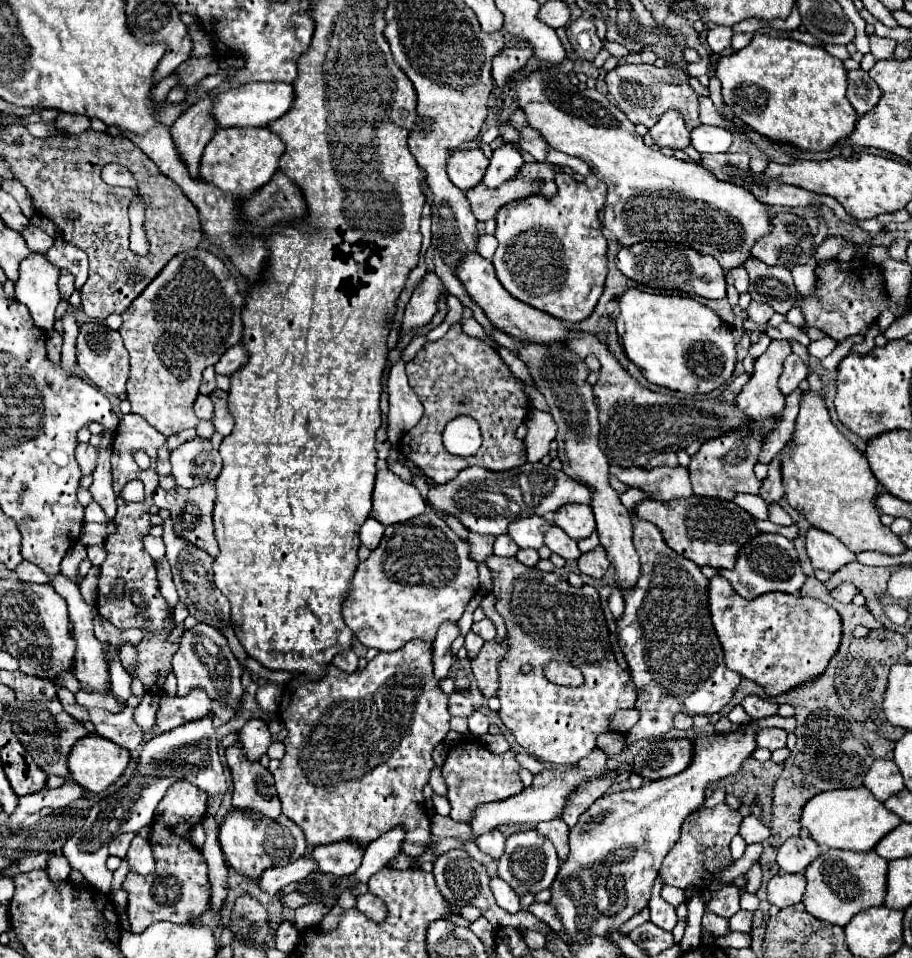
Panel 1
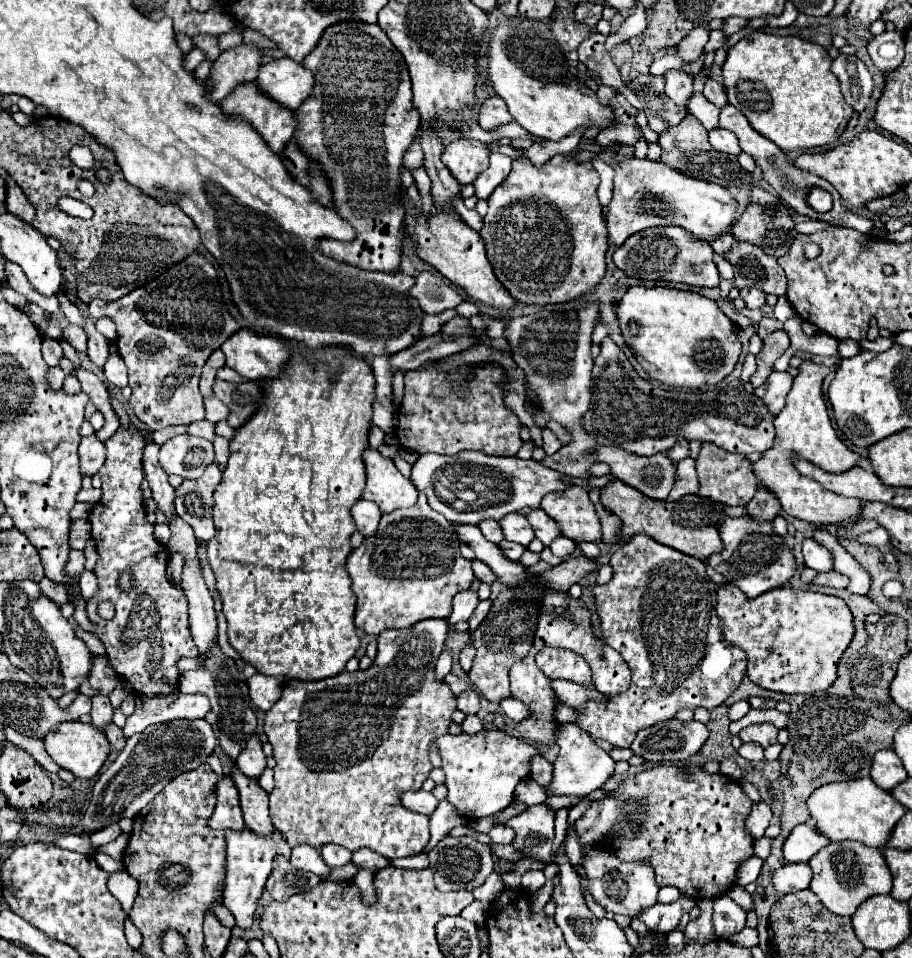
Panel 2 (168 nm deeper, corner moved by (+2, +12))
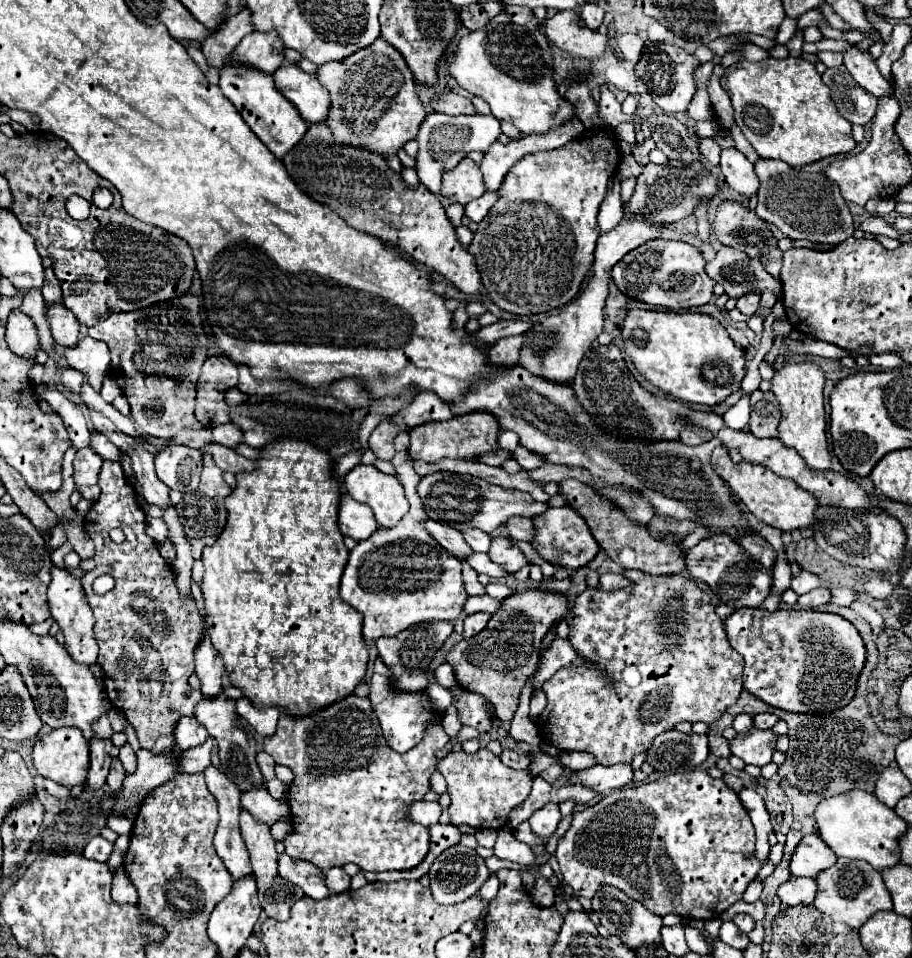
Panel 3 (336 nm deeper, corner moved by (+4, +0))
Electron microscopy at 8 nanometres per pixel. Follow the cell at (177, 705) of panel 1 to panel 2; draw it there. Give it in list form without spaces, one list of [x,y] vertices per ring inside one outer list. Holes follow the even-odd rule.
[[[173,692],[167,696],[151,696],[151,698],[135,698],[135,712],[127,716],[123,734],[131,738],[137,732],[143,732],[151,724],[171,722],[177,718],[195,720],[203,718],[211,710],[207,696],[203,694],[181,694]]]

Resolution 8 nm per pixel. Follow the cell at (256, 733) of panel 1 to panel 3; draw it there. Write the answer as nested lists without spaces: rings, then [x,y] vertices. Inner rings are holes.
[[[245,792],[241,798],[241,806],[257,820],[267,826],[273,826],[275,822],[289,816],[289,806],[285,800],[275,800],[271,794],[265,792]]]

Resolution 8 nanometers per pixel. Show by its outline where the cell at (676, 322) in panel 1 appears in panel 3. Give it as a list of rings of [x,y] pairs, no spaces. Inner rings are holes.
[[[633,308],[625,316],[621,336],[625,352],[635,368],[653,386],[679,400],[715,406],[741,388],[745,376],[745,350],[735,346],[727,330],[711,316]]]

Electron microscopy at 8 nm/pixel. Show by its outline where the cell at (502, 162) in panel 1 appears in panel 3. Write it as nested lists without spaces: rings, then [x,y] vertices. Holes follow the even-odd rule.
[[[485,192],[481,198],[477,198],[465,206],[463,216],[467,216],[471,222],[481,222],[495,202],[497,202],[497,192]]]

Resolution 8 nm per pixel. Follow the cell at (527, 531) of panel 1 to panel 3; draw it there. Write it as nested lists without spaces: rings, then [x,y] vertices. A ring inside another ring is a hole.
[[[495,538],[491,542],[491,548],[487,554],[495,564],[503,566],[505,572],[509,572],[509,574],[515,574],[517,570],[521,570],[525,566],[523,552],[517,546],[513,546],[507,538]]]

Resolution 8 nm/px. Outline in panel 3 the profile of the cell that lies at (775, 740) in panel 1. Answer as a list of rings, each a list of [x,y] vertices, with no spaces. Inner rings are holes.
[[[749,728],[743,736],[737,734],[733,740],[729,740],[729,748],[733,756],[739,756],[745,764],[765,766],[771,762],[771,756],[775,752],[777,736],[773,730],[759,730]]]

